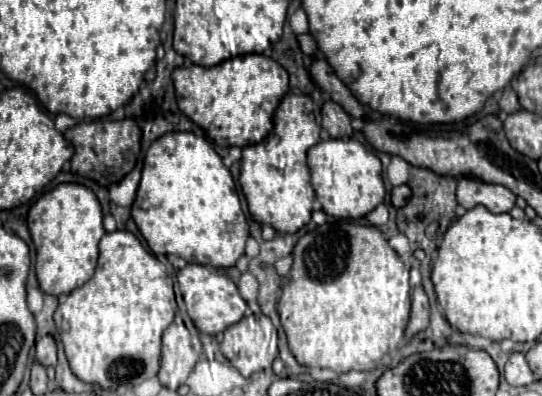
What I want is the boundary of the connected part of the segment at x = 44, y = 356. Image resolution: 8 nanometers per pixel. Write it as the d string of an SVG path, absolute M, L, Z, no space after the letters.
M46 334L36 342L36 360L42 366L56 366L56 342L52 334Z

